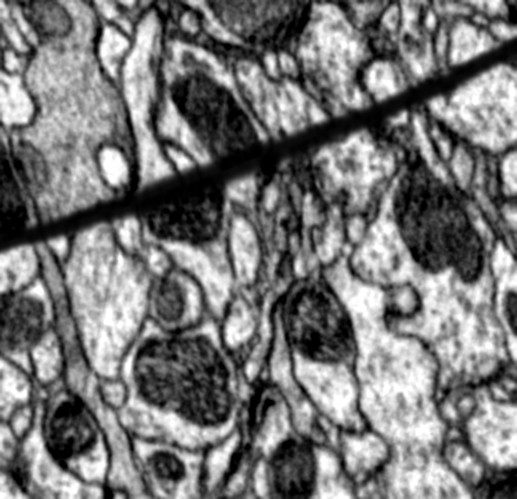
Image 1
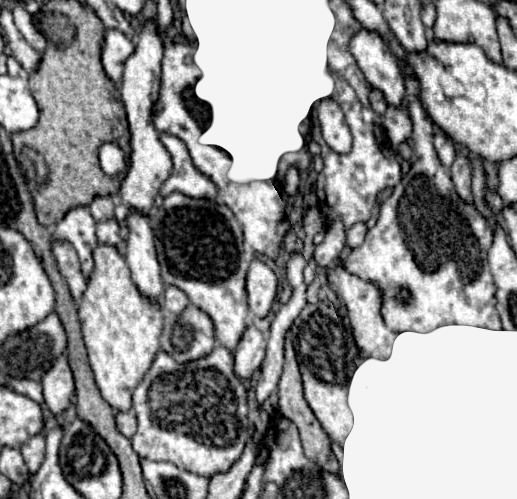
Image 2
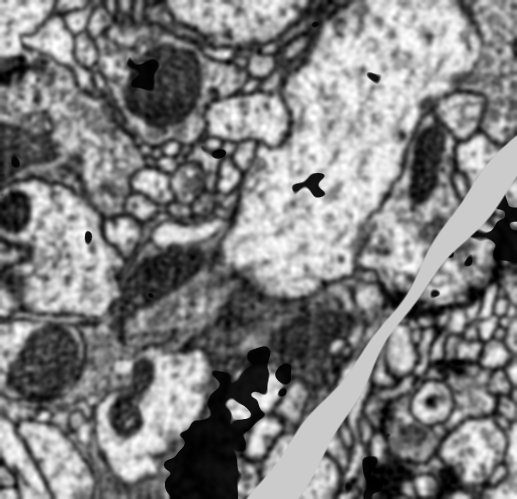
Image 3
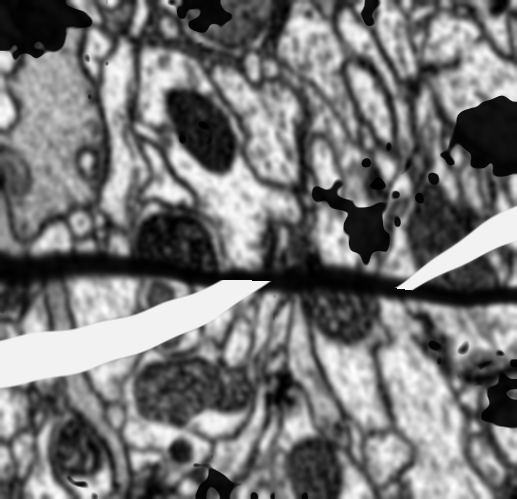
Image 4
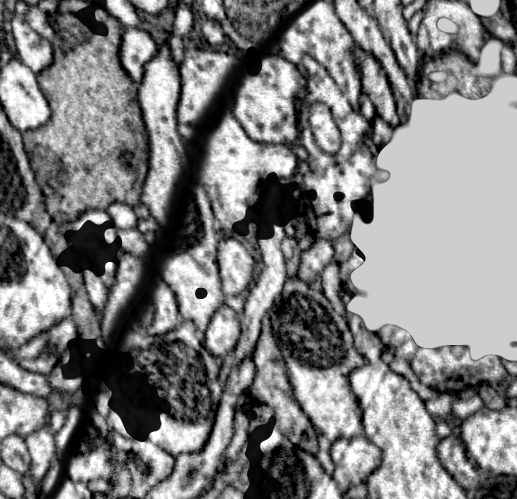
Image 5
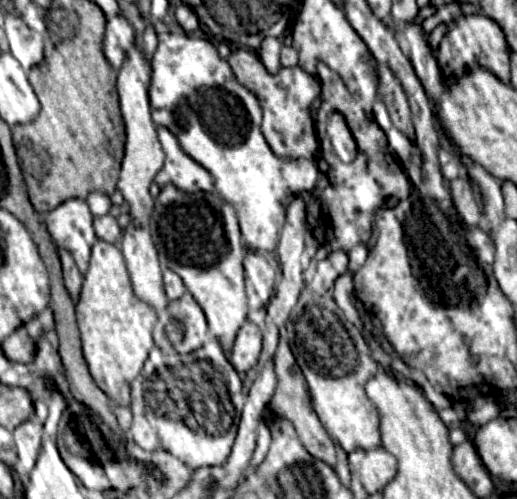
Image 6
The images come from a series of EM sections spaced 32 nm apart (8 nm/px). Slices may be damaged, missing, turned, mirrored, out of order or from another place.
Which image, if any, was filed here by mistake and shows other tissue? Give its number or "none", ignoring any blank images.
3

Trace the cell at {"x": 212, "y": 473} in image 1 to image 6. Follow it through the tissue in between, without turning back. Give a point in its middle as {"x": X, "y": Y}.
{"x": 211, "y": 488}

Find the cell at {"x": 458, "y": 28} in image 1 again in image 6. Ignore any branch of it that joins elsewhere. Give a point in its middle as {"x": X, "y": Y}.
{"x": 475, "y": 42}

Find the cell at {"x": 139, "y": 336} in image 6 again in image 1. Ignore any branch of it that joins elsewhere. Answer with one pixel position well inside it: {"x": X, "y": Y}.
{"x": 108, "y": 294}

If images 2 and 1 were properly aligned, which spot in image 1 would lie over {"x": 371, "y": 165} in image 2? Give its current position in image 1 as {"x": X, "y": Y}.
{"x": 366, "y": 152}

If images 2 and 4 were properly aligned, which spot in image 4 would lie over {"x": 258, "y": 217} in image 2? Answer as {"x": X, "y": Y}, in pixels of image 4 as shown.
{"x": 237, "y": 232}

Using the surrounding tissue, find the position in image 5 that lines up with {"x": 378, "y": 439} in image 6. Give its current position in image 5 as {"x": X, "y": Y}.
{"x": 362, "y": 430}

